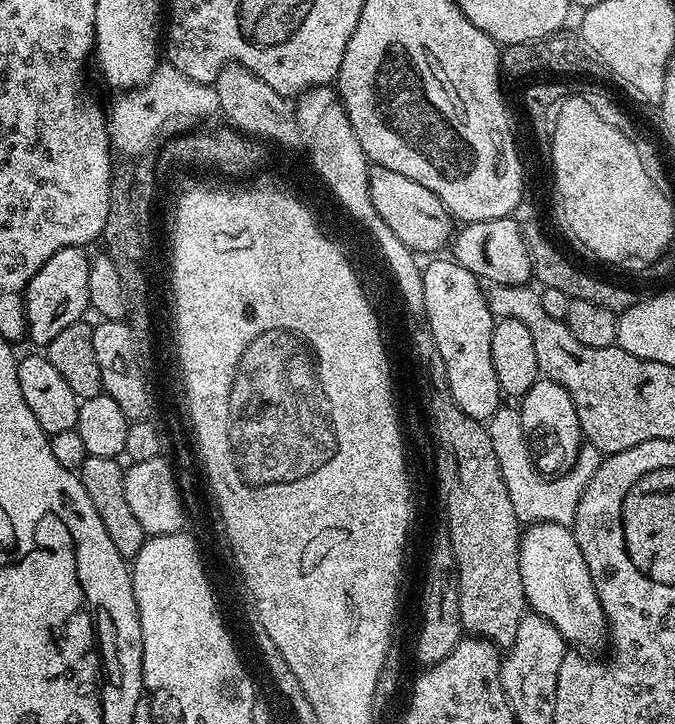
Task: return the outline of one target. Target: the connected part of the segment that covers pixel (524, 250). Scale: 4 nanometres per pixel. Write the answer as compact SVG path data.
M512 216L464 224L461 229L461 232L459 229L450 241L451 259L470 270L481 281L489 285L518 286L528 284L533 279L532 255L522 238L518 222Z

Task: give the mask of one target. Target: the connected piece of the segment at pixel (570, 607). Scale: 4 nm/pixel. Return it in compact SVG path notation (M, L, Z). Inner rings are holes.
M529 524L520 533L520 573L527 607L556 627L558 634L580 650L605 647L609 639L604 617L586 558L576 545L576 535L566 524ZM577 644L577 645L576 645Z

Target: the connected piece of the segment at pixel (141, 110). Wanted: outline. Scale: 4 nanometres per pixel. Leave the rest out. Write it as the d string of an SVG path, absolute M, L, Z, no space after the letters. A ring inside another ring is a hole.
M167 62L161 63L145 84L117 96L120 97L113 102L112 112L110 108L107 113L108 143L121 157L125 152L136 152L136 148L144 148L160 124L181 118L201 122L207 116L220 112L218 94L213 85L186 78L182 70Z

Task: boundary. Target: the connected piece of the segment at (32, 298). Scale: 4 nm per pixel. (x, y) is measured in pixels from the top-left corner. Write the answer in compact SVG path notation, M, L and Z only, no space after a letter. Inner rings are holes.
M83 247L63 248L58 250L30 278L28 289L24 292L24 322L26 325L26 336L30 341L47 346L52 339L66 326L70 326L76 320L81 319L89 311L88 291L90 290L90 256Z

